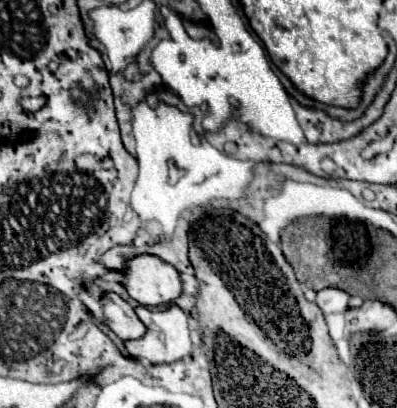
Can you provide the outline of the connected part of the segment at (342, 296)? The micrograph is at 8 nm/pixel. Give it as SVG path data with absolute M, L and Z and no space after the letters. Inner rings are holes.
M325 288L325 290L319 290L319 292L317 292L315 304L321 308L321 312L323 312L325 316L329 316L329 314L333 314L333 312L345 310L349 298L351 298L351 296L345 294L343 290L337 290L337 288Z

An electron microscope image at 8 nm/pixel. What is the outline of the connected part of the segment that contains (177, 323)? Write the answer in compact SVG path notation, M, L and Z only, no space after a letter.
M175 304L167 306L167 308L137 306L135 312L141 318L141 322L147 326L147 334L139 340L125 342L125 348L129 350L131 356L147 360L151 364L169 364L169 362L177 362L177 360L191 354L193 344L191 344L191 338L189 338L189 318L179 306L175 306Z

